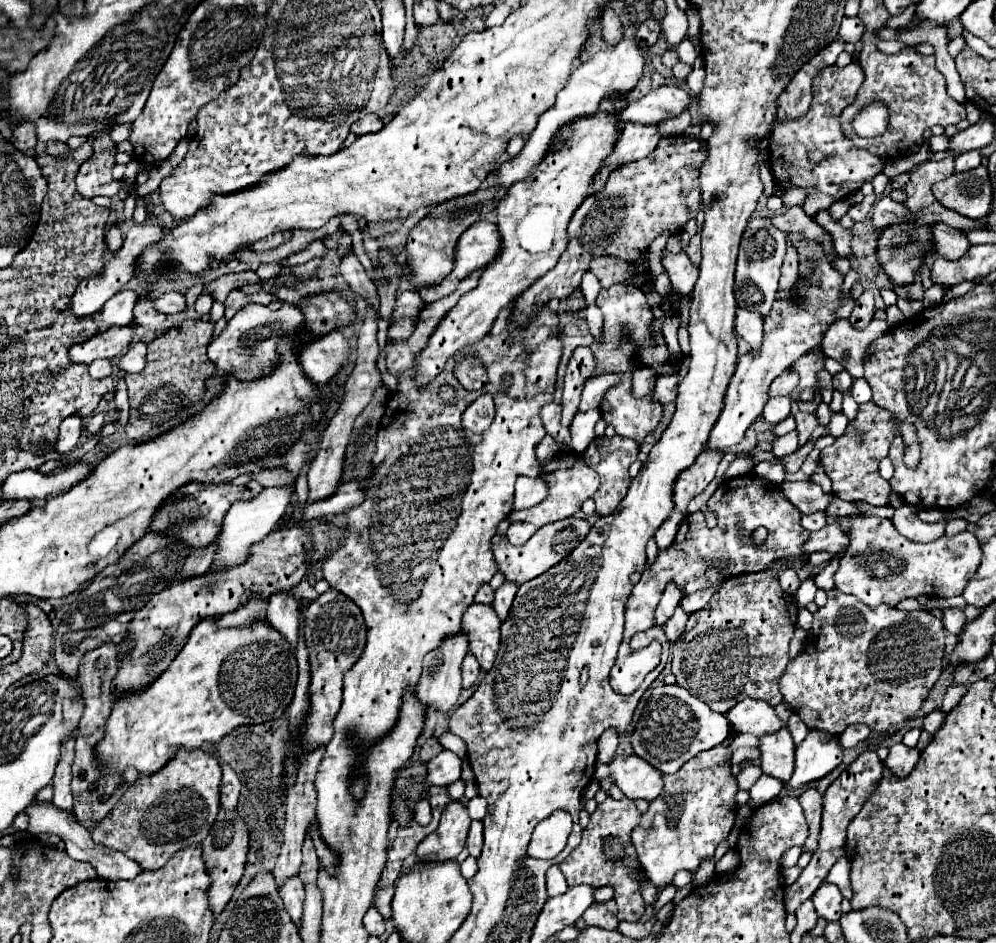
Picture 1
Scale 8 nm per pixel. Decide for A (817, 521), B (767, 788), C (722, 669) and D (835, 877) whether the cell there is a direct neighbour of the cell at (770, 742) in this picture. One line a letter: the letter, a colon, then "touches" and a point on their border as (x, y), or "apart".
A: apart
B: touches (773, 777)
C: apart
D: apart

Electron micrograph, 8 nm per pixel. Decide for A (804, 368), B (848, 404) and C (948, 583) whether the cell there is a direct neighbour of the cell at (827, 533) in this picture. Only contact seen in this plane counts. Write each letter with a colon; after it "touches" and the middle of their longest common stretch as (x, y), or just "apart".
A: apart
B: apart
C: touches (844, 534)

